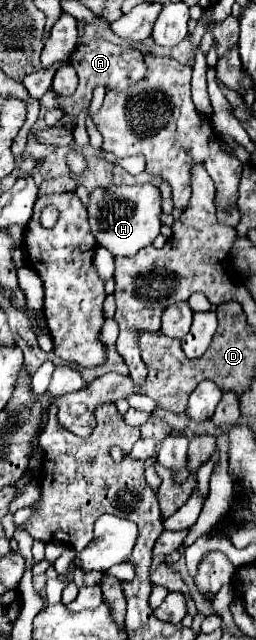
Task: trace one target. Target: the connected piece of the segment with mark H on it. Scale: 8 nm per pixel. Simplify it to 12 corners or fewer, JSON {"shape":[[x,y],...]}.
{"shape":[[151,184],[95,188],[85,206],[97,246],[133,256],[161,228]]}

